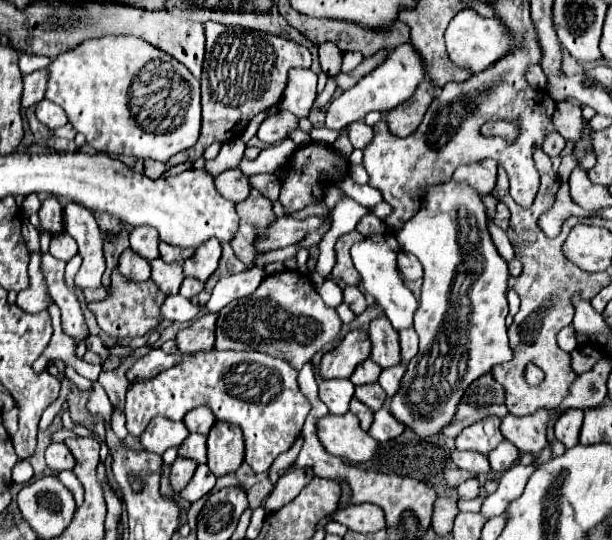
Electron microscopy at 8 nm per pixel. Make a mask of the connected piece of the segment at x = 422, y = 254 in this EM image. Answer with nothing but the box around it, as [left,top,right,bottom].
[390,180,512,438]

